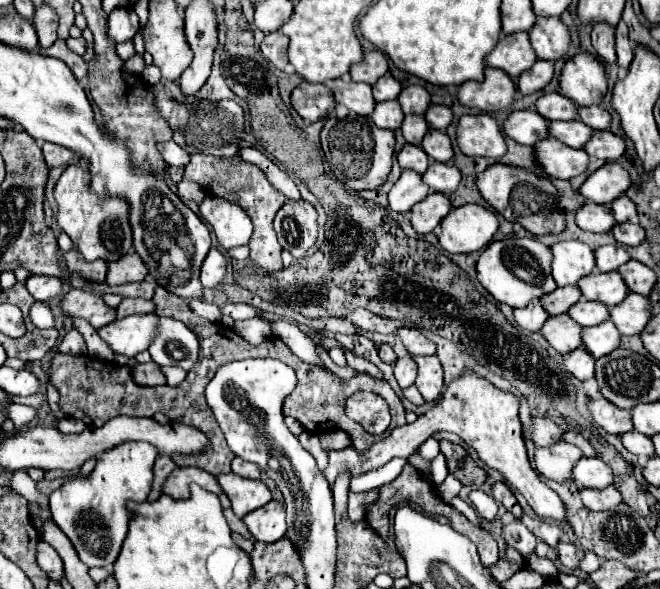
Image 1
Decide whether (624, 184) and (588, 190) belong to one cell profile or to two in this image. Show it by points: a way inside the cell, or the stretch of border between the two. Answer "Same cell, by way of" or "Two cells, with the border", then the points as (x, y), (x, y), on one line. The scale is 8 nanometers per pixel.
Same cell, by way of (606, 180)

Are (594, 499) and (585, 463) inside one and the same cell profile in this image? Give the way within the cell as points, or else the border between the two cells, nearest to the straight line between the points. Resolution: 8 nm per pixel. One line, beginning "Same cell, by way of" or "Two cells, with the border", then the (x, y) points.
Two cells, with the border (580, 488), (603, 490), (604, 488), (609, 488), (614, 485)

